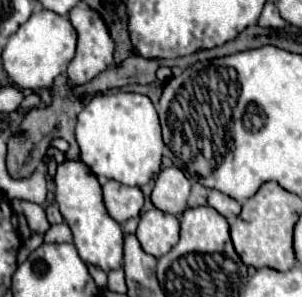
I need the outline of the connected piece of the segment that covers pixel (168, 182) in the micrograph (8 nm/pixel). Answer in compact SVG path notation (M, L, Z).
M176 166L164 168L152 190L152 204L168 214L180 216L186 210L186 200L190 194L190 180Z

